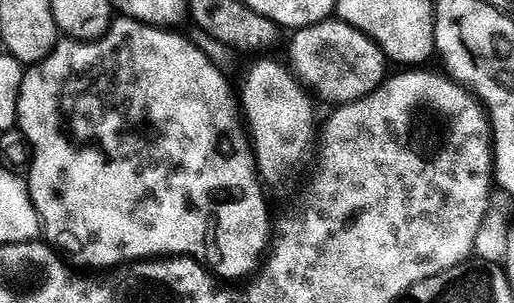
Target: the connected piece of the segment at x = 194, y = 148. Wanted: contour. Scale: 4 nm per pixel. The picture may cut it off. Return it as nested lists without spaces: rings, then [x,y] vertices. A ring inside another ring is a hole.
[[[118,16],[111,21],[106,34],[95,42],[78,42],[74,38],[63,37],[52,52],[44,56],[44,60],[23,69],[16,126],[24,132],[24,136],[28,136],[30,145],[30,199],[38,213],[45,241],[63,255],[71,259],[74,257],[82,266],[114,266],[117,262],[129,264],[153,256],[185,256],[201,262],[219,279],[240,278],[246,273],[249,275],[267,253],[268,241],[272,236],[272,216],[270,218],[266,212],[263,183],[256,169],[252,143],[240,117],[240,102],[235,95],[234,98],[230,95],[230,82],[222,75],[225,74],[223,67],[208,60],[208,56],[196,48],[194,41],[178,32],[174,28],[150,26],[135,18]]]

